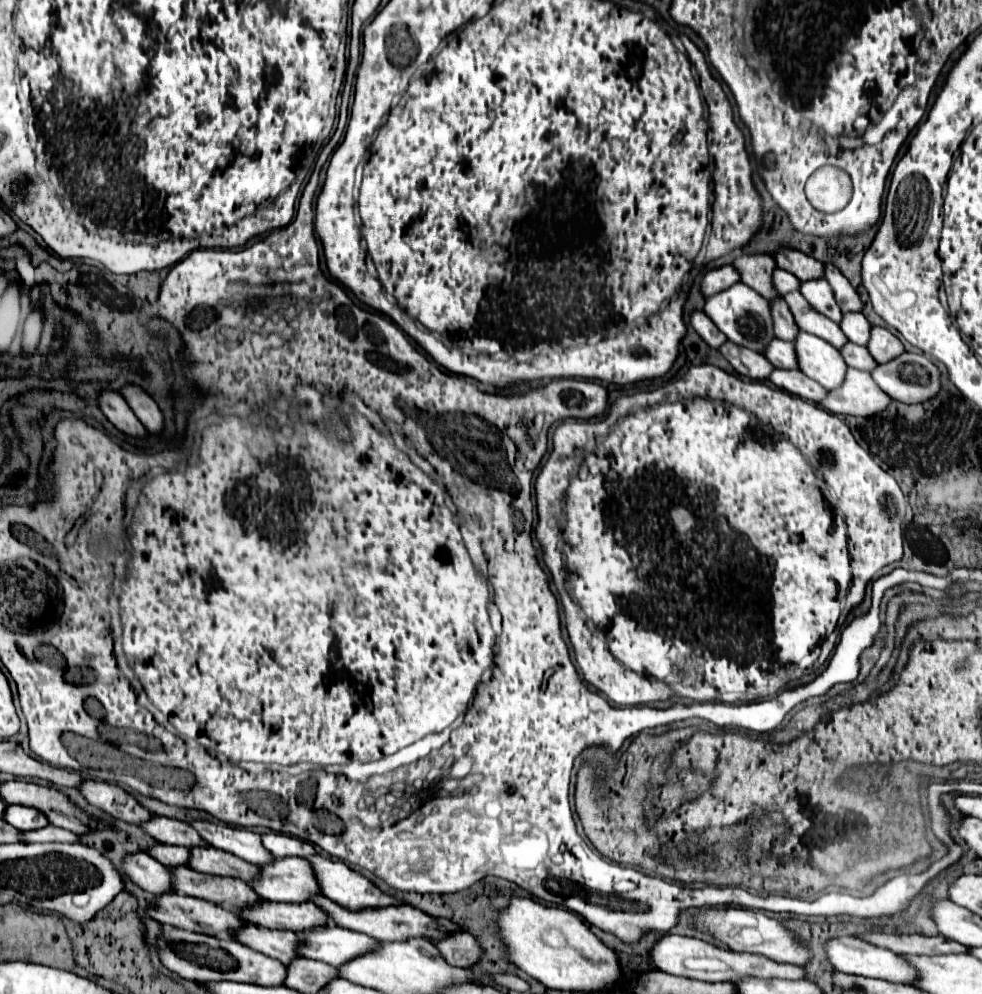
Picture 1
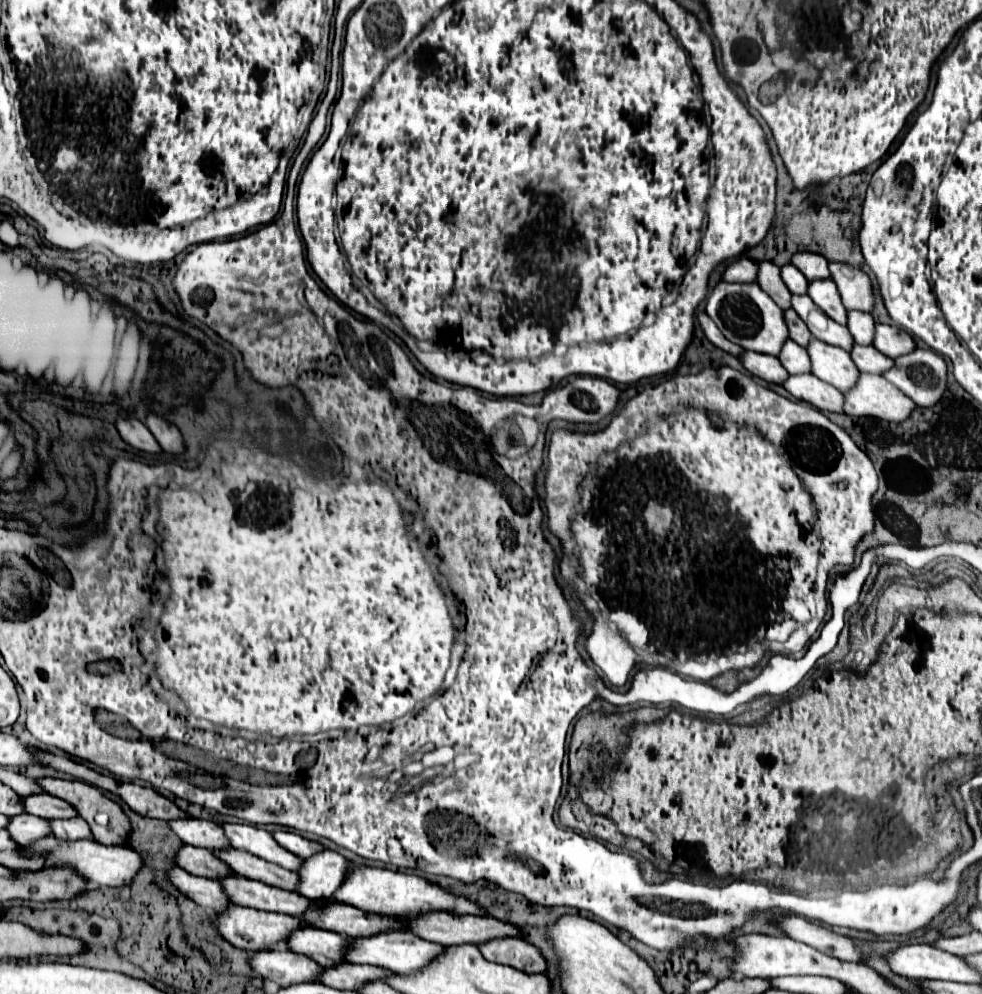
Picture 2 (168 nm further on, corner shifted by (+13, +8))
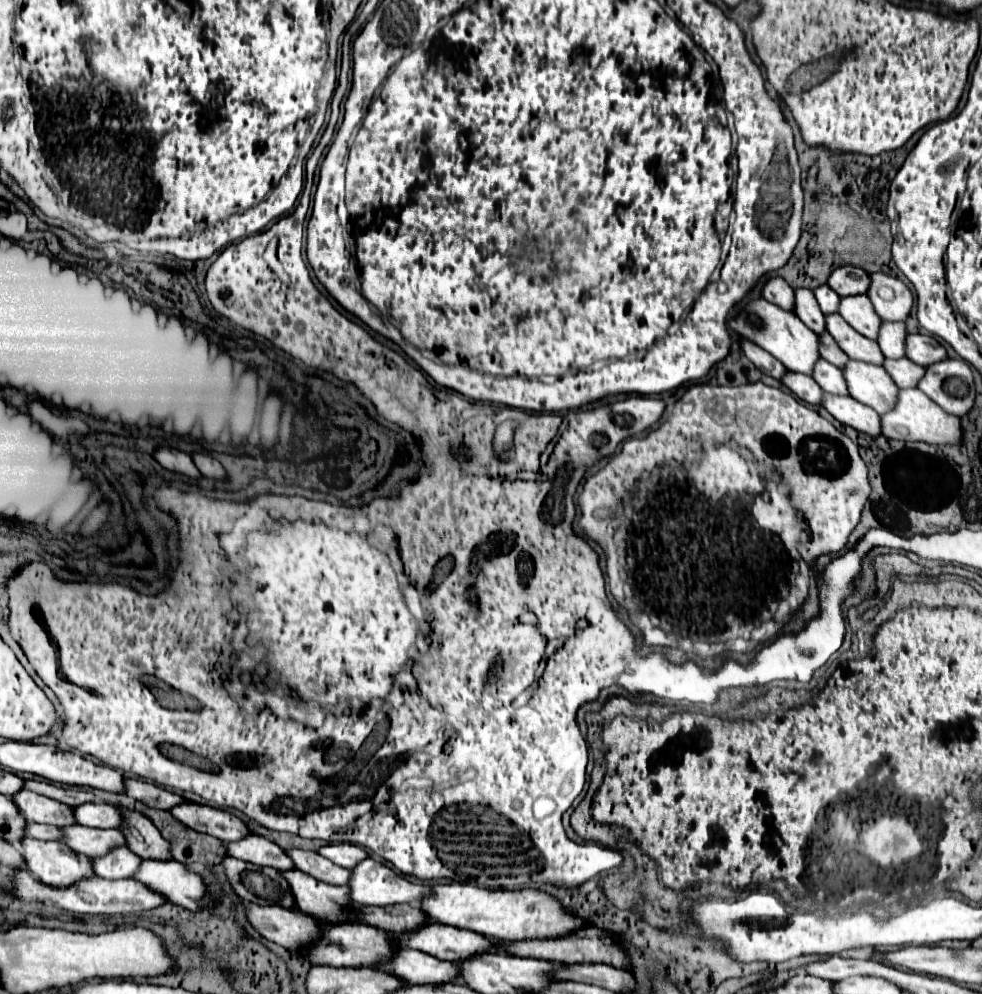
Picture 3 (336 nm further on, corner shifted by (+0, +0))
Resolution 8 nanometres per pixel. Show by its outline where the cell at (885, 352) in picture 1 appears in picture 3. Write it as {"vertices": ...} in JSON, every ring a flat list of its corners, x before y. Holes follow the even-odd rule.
{"vertices":[[910,334,906,340,906,348,906,356,920,366,930,366,948,358,946,348,928,334]]}

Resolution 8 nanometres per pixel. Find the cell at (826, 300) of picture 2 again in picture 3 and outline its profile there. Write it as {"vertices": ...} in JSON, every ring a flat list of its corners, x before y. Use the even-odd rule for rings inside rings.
{"vertices":[[868,296,842,298,838,312,862,336,866,336,870,340,878,338,878,330,882,326,882,320,876,314,876,310,874,310,874,306,872,306]]}

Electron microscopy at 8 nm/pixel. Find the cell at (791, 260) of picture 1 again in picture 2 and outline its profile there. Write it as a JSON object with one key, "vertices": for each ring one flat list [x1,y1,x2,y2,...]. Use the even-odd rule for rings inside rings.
{"vertices":[[797,252,791,258,791,264,803,272,803,276,807,280,821,280,821,278,829,278,829,268,827,268,827,260,821,254,813,254,813,252]]}

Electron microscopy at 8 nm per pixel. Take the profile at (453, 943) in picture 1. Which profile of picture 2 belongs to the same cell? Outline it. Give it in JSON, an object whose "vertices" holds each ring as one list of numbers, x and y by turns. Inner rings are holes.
{"vertices":[[499,938,491,942,483,942,479,946,479,952,491,962,507,964,521,972,533,974,545,970,545,960,539,954,539,950,521,938]]}

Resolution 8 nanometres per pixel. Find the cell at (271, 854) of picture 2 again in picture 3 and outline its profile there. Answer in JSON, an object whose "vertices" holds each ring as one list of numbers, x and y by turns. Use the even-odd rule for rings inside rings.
{"vertices":[[288,850,290,858,294,858,294,866,312,878,334,884,334,886,346,886,350,882,350,870,336,866,328,858,312,852,312,850]]}

